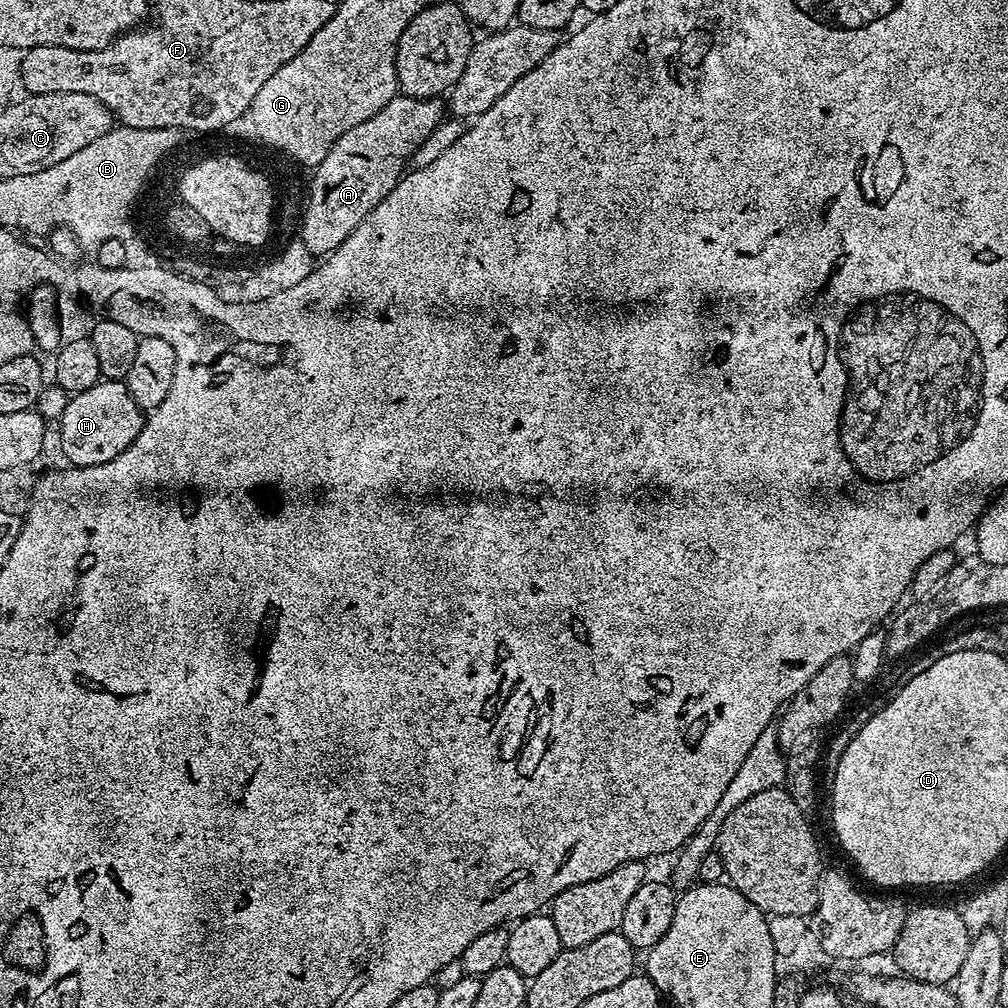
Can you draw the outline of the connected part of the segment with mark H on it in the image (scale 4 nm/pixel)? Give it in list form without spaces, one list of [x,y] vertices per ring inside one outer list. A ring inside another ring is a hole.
[[[101,379],[100,383],[90,386],[90,390],[75,393],[69,399],[58,419],[60,426],[60,452],[69,465],[77,468],[98,466],[102,462],[110,462],[142,430],[146,416],[131,398],[125,381]]]

